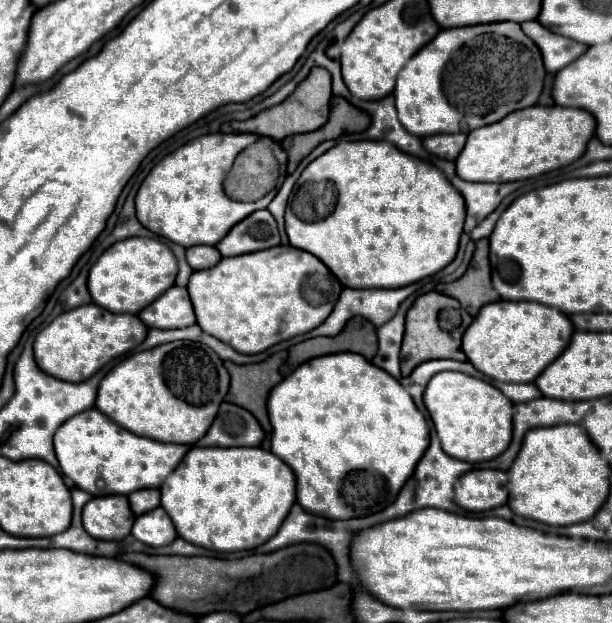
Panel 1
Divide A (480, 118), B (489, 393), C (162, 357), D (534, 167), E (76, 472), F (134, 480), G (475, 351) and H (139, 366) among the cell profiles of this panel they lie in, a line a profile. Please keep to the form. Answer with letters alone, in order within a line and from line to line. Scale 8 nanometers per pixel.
A
B
C H
D
E F
G

